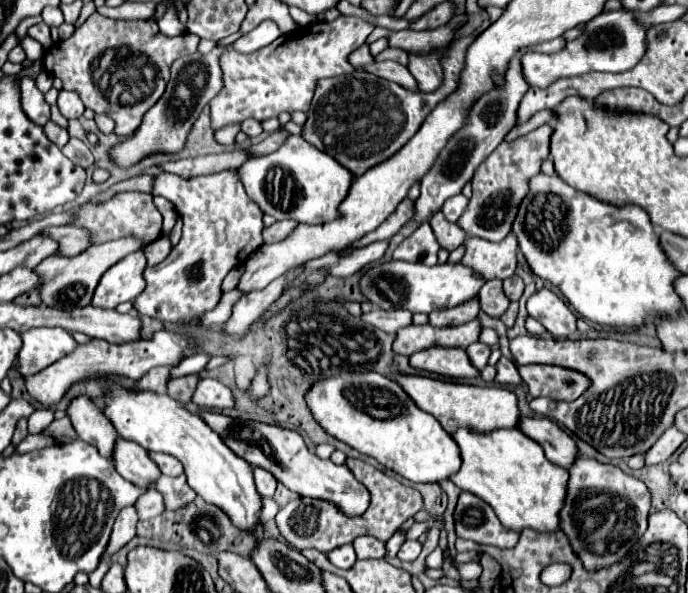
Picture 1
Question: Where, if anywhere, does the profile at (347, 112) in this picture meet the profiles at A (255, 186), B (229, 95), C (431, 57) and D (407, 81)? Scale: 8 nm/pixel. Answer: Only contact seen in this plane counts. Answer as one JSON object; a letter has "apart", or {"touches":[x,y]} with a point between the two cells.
{"A":{"touches":[328,154]},"B":{"touches":[319,80]},"C":{"touches":[443,72]},"D":{"touches":[390,81]}}

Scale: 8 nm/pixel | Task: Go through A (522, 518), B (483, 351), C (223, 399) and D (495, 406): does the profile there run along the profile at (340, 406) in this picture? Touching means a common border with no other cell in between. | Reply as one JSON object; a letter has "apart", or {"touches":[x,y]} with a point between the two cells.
{"A":{"touches":[460,454]},"B":"apart","C":"apart","D":{"touches":[419,407]}}

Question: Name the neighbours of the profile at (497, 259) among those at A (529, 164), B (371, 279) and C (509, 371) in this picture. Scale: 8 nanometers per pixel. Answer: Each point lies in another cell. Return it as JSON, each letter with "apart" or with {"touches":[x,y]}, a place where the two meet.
{"A":{"touches":[488,239]},"B":{"touches":[474,270]},"C":"apart"}

